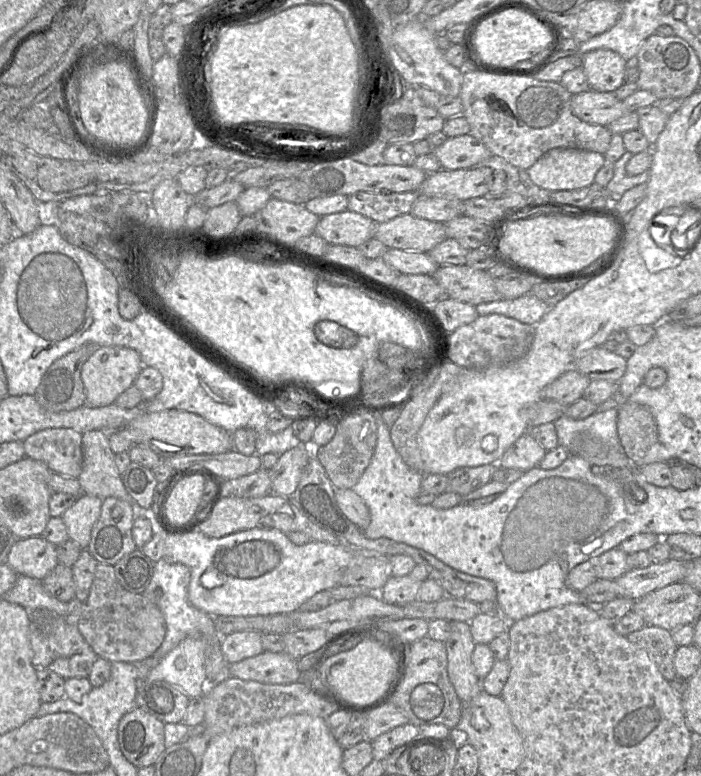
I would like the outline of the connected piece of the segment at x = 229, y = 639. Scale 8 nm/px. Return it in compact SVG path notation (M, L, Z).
M242 631L223 637L221 651L225 660L233 664L263 653L262 635L257 631Z

